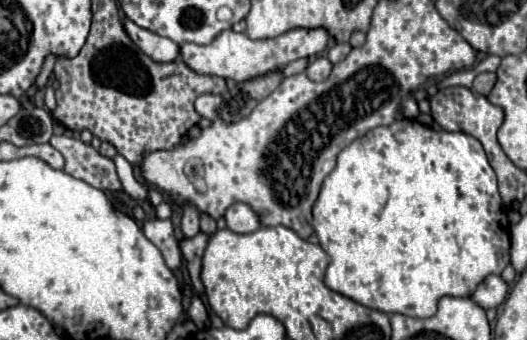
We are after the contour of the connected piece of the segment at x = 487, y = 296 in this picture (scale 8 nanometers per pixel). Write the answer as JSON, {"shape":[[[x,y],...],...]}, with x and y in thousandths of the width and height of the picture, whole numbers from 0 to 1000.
{"shape":[[[928,809],[905,850],[894,879],[909,891],[917,909],[947,903],[962,874],[962,832],[951,821],[951,809]]]}

